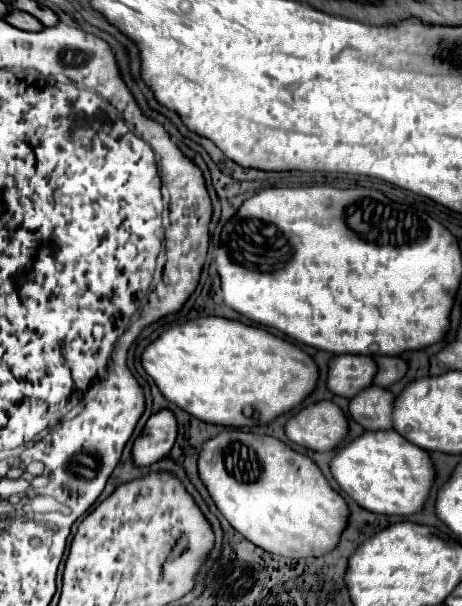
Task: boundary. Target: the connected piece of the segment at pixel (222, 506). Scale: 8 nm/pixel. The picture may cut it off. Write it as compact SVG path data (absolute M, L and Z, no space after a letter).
M227 430L205 442L199 456L199 474L211 498L231 526L241 532L255 546L285 558L325 556L337 548L337 540L349 522L349 506L345 498L335 492L321 468L305 454L293 450L273 436L261 436L243 430Z

